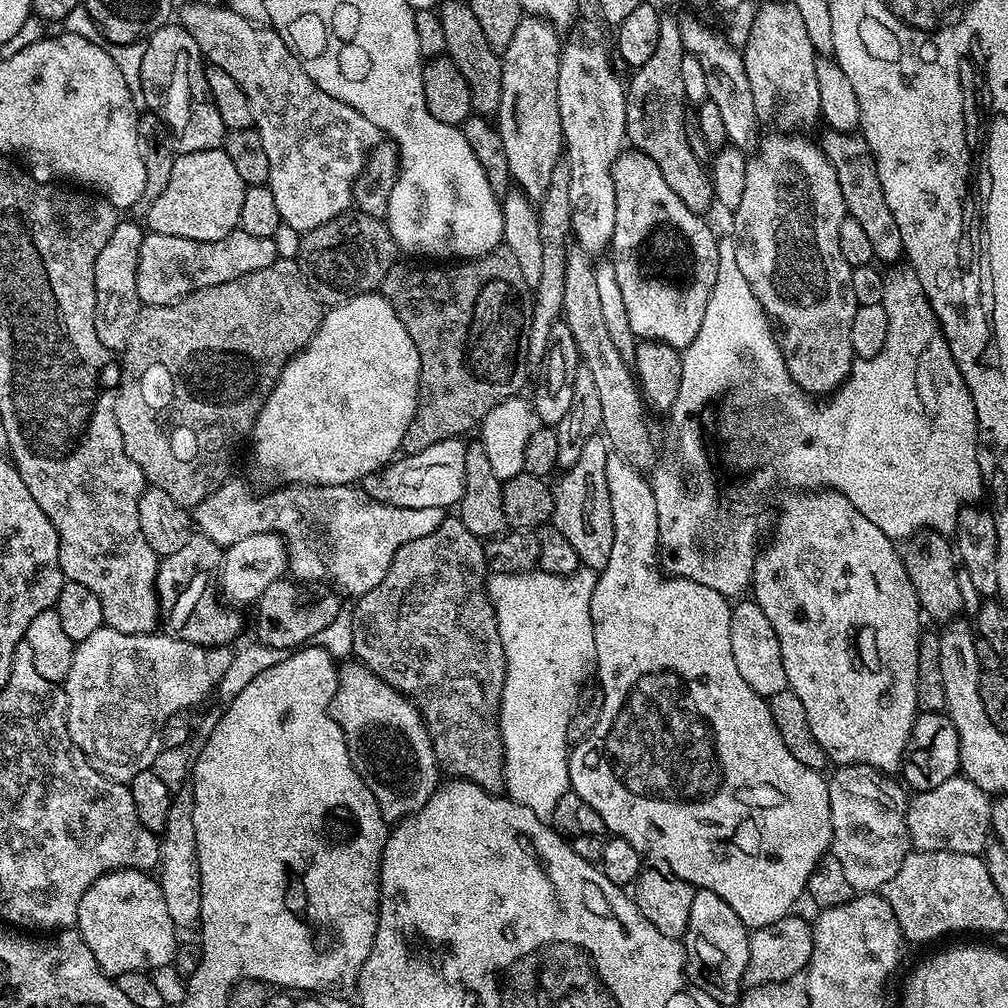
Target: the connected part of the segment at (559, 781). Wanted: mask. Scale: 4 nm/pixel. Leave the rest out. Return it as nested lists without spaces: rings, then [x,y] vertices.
[[[580,567],[569,576],[533,570],[502,574],[492,572],[487,577],[488,597],[492,603],[498,634],[502,638],[506,670],[498,723],[504,747],[503,791],[509,800],[534,810],[540,820],[551,821],[554,802],[570,790],[568,783],[568,757],[570,741],[566,726],[570,726],[570,714],[580,689],[593,675],[596,666],[594,626],[590,618],[590,598],[598,573],[592,568]]]

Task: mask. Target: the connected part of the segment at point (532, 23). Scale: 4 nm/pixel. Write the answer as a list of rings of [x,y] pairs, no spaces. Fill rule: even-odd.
[[[521,15],[518,30],[514,30],[514,38],[510,38],[500,57],[502,102],[494,123],[502,134],[502,150],[506,150],[506,162],[510,162],[512,183],[529,198],[543,196],[564,150],[558,114],[558,66],[562,51],[559,35],[556,25],[543,16]]]

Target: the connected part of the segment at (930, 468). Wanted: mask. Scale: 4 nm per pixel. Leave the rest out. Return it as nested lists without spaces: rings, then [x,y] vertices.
[[[731,239],[719,241],[720,257],[718,258],[718,270],[716,271],[716,281],[712,287],[710,298],[706,302],[706,313],[699,327],[698,334],[695,335],[692,343],[688,344],[682,356],[682,386],[678,390],[678,396],[692,396],[692,403],[697,409],[702,410],[704,406],[714,401],[715,398],[723,400],[724,407],[729,408],[724,425],[718,430],[718,436],[728,436],[739,448],[739,462],[741,470],[752,472],[753,477],[749,478],[753,484],[764,486],[770,482],[782,482],[782,484],[830,484],[834,483],[843,489],[842,494],[850,500],[852,505],[878,530],[887,534],[888,539],[893,542],[907,541],[909,536],[915,535],[921,530],[931,530],[945,534],[955,533],[956,523],[960,517],[960,511],[965,506],[976,506],[981,503],[980,499],[985,499],[986,485],[983,476],[980,475],[980,450],[976,443],[976,411],[974,402],[970,398],[970,390],[950,354],[950,346],[946,342],[944,332],[940,329],[938,318],[926,298],[926,290],[922,290],[922,282],[918,282],[918,274],[911,266],[892,266],[887,269],[884,276],[884,299],[883,305],[886,310],[888,325],[886,326],[886,346],[874,358],[869,360],[853,359],[852,369],[848,371],[848,377],[843,384],[827,397],[825,404],[820,404],[815,408],[811,404],[809,393],[800,389],[792,380],[792,376],[786,370],[784,355],[780,352],[780,342],[774,331],[774,325],[769,320],[764,308],[754,298],[754,290],[750,290],[750,282],[742,278],[742,270],[738,270],[736,261],[736,245]]]

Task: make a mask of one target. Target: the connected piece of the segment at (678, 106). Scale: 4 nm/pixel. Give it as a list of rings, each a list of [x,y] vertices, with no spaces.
[[[661,15],[658,26],[658,46],[654,46],[654,54],[650,54],[647,62],[642,62],[642,66],[631,73],[632,81],[627,81],[626,95],[626,140],[635,151],[641,152],[644,156],[654,162],[662,170],[662,178],[666,178],[666,186],[682,198],[682,206],[686,210],[697,214],[708,214],[714,208],[714,197],[712,194],[712,178],[707,167],[700,165],[700,160],[696,157],[696,152],[692,149],[692,144],[688,141],[688,128],[684,125],[684,104],[686,97],[684,91],[683,78],[683,58],[686,55],[684,43],[682,42],[682,32],[680,23],[674,15]]]

